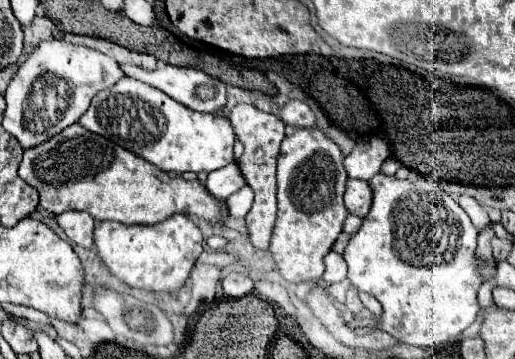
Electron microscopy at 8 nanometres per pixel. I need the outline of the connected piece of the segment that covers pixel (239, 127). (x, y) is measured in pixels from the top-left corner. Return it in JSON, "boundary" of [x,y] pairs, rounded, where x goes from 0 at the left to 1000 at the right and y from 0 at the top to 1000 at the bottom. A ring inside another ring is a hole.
{"boundary":[[[480,287],[456,292],[449,304],[449,315],[445,315],[445,337],[452,343],[460,387],[468,387],[472,404],[476,404],[476,421],[472,421],[468,443],[460,448],[460,460],[472,476],[472,493],[476,493],[480,515],[495,538],[495,565],[491,565],[487,588],[476,604],[483,666],[487,666],[491,688],[518,699],[522,694],[526,643],[530,643],[530,627],[534,627],[534,599],[538,599],[534,465],[538,465],[542,404],[546,404],[546,393],[553,382],[553,348],[550,348],[550,337],[542,326],[534,326],[526,315],[515,315],[515,309],[491,298],[491,292],[480,292]]]}

